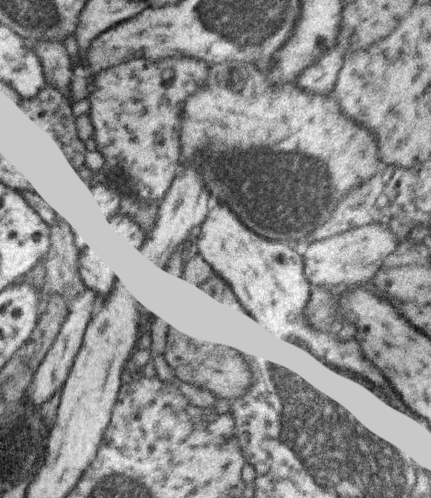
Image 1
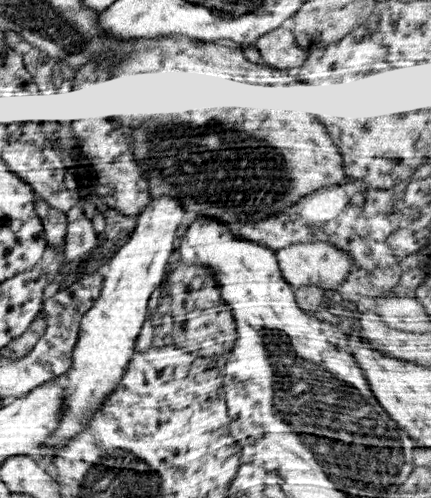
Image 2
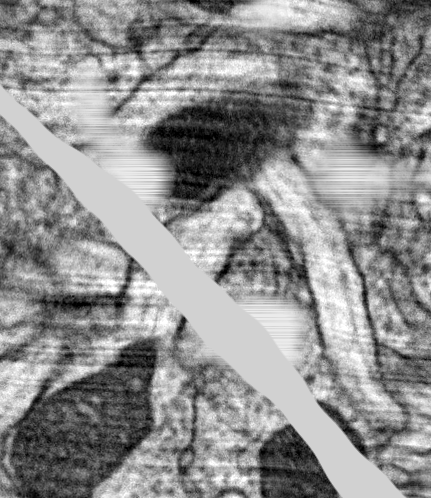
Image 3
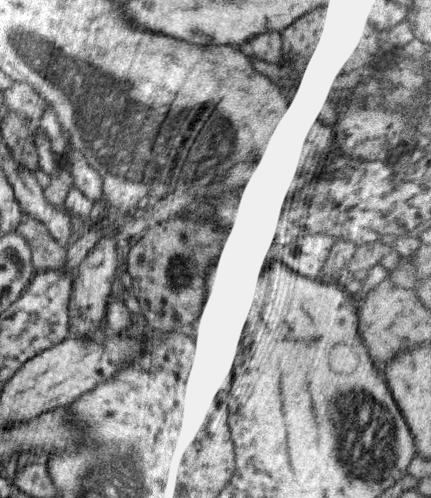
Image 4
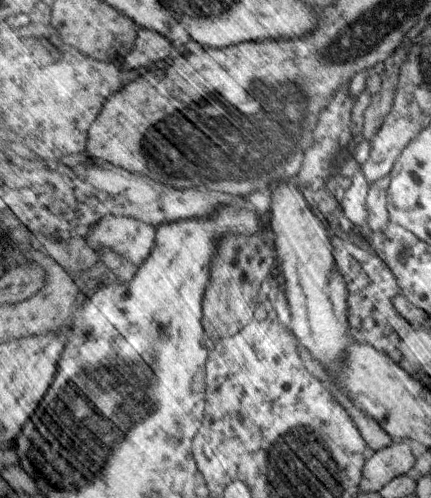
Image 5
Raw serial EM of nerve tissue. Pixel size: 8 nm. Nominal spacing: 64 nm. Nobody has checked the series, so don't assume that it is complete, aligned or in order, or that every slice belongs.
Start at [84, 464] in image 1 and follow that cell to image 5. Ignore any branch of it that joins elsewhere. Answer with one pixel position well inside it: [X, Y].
[313, 292]

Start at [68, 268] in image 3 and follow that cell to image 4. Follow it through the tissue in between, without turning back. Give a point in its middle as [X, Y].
[307, 256]

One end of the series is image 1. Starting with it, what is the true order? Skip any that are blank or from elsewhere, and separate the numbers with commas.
1, 3, 2, 5, 4

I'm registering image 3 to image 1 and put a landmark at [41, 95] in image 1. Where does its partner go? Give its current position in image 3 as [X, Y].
[424, 69]

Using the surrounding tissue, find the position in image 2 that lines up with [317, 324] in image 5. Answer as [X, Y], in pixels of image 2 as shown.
[107, 352]

